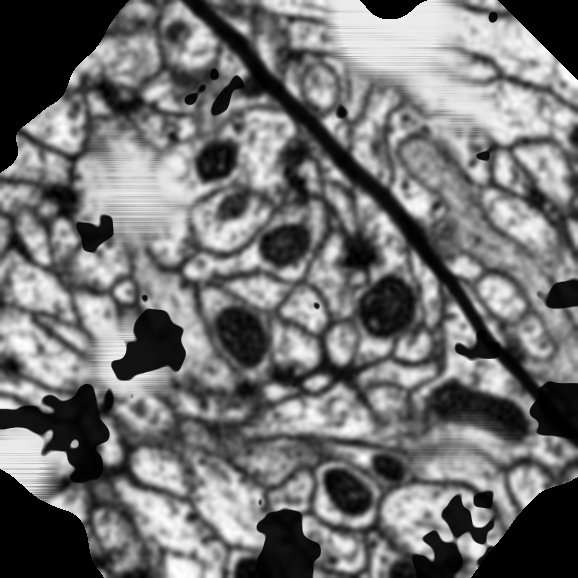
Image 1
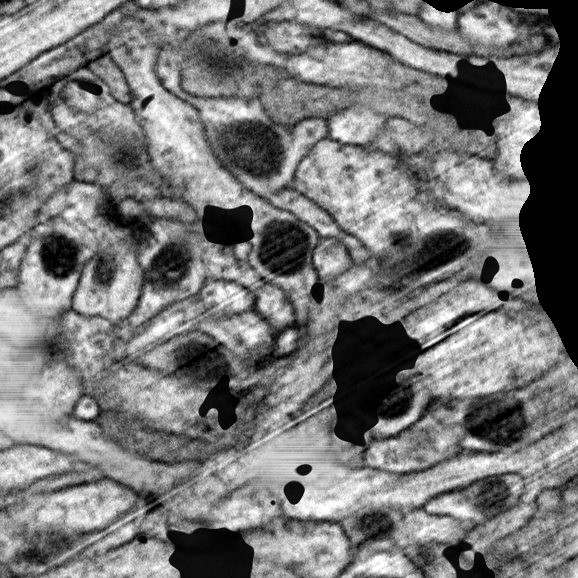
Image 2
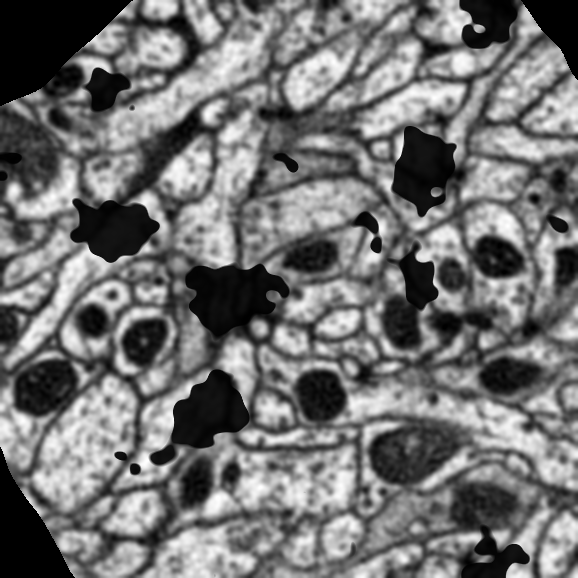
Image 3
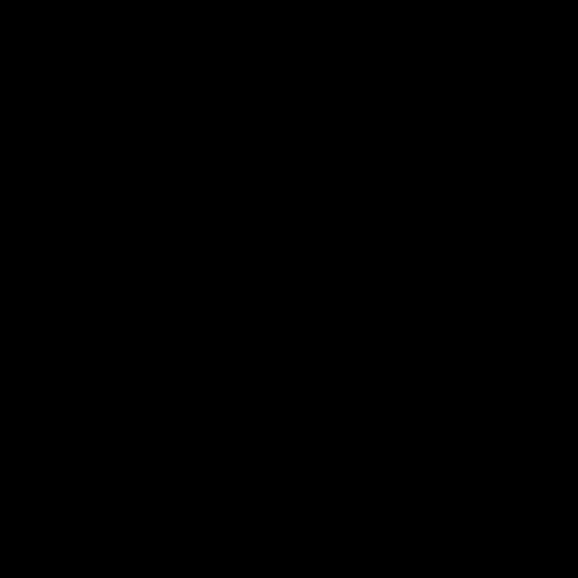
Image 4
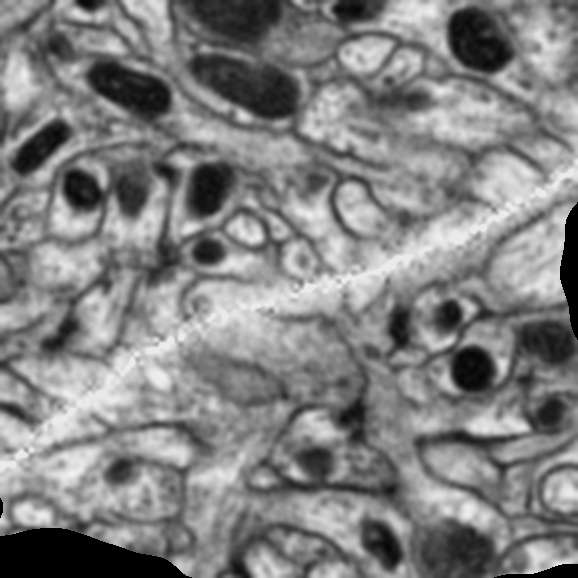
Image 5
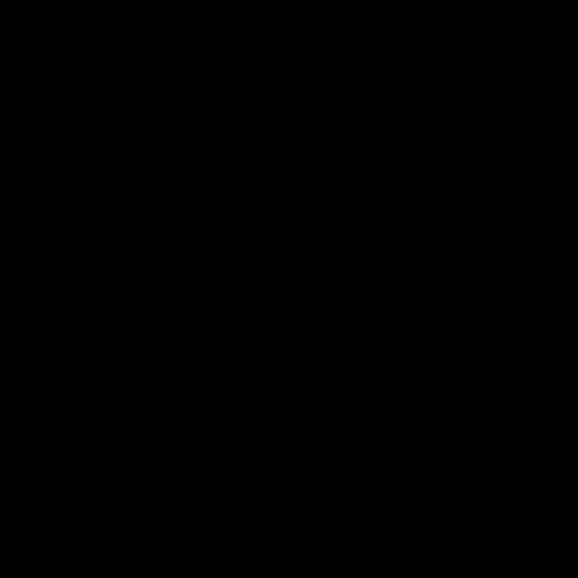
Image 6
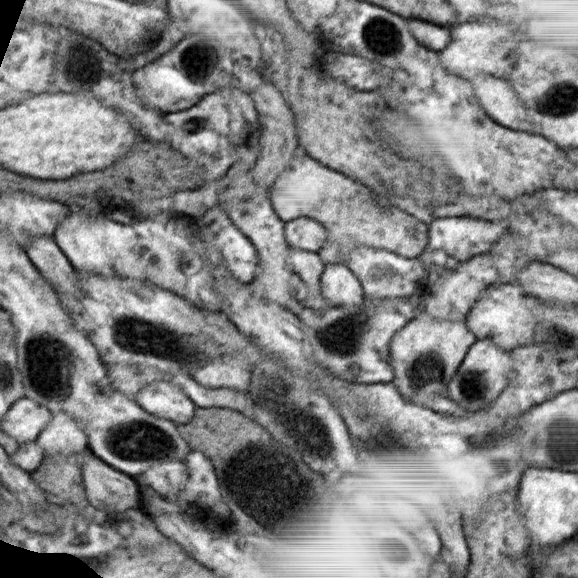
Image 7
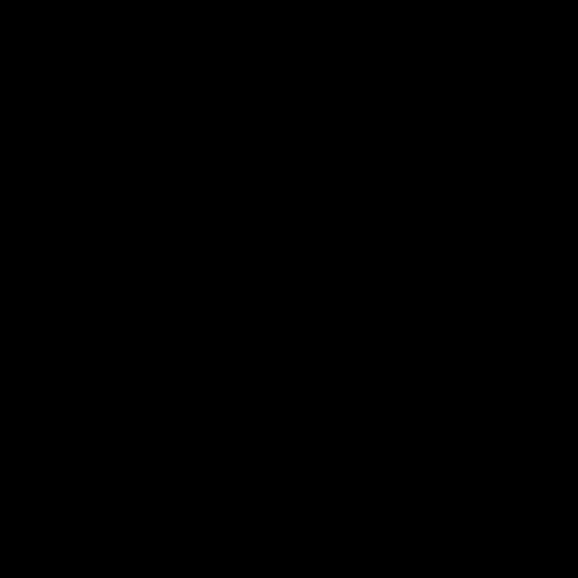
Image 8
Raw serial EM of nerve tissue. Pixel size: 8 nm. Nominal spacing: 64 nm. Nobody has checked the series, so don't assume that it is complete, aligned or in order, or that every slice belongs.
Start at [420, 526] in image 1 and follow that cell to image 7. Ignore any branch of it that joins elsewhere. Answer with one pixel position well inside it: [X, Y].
[56, 135]

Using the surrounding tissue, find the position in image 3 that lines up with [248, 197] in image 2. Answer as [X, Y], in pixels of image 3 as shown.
[380, 414]

